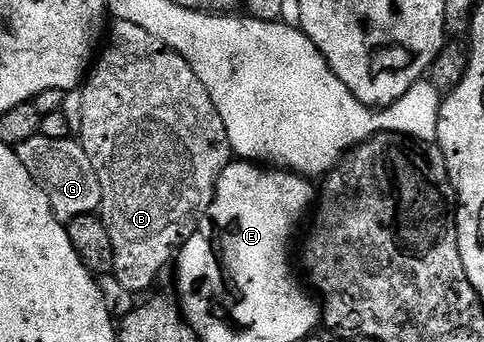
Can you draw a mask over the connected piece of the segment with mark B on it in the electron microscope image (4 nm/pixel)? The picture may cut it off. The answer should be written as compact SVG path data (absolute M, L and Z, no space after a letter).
M127 21L113 22L105 45L80 89L80 144L88 159L92 159L92 167L100 179L100 216L108 227L114 252L112 276L129 293L141 295L145 289L153 287L162 268L175 260L176 254L196 231L199 219L206 214L206 208L216 195L224 167L230 165L232 150L228 131L204 83L196 79L183 57L166 48L163 41L148 35L144 27Z

